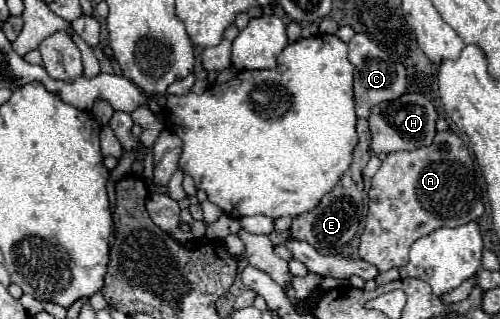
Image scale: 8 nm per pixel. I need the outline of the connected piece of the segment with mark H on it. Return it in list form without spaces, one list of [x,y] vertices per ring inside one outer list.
[[[406,93],[398,97],[396,101],[380,103],[372,109],[370,113],[370,131],[372,131],[372,145],[370,149],[376,155],[388,155],[396,151],[406,151],[406,149],[420,149],[432,143],[436,135],[436,119],[438,111],[434,109],[432,101],[428,101],[420,93]]]

